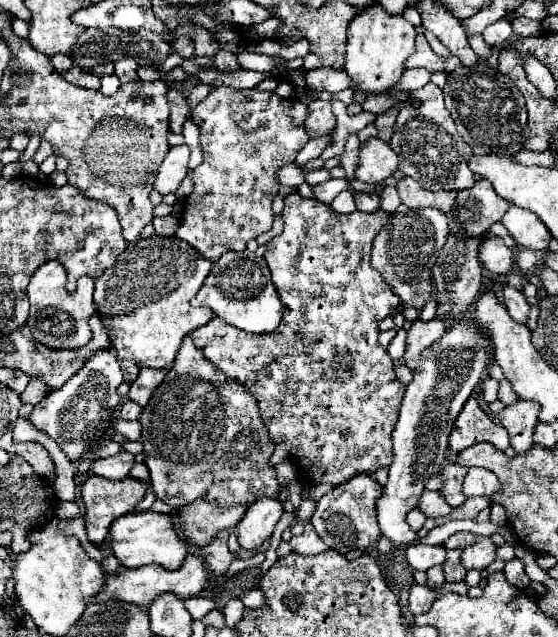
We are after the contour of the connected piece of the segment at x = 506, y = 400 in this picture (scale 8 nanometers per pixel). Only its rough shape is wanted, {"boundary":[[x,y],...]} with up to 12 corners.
{"boundary":[[506,379],[500,381],[498,399],[504,405],[516,403],[520,397]]}

